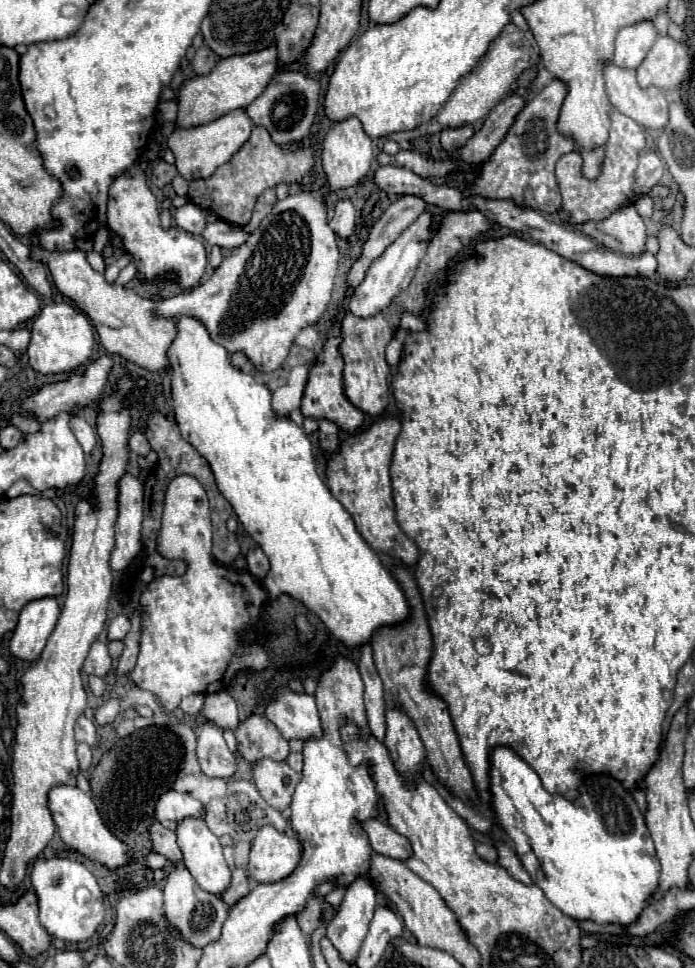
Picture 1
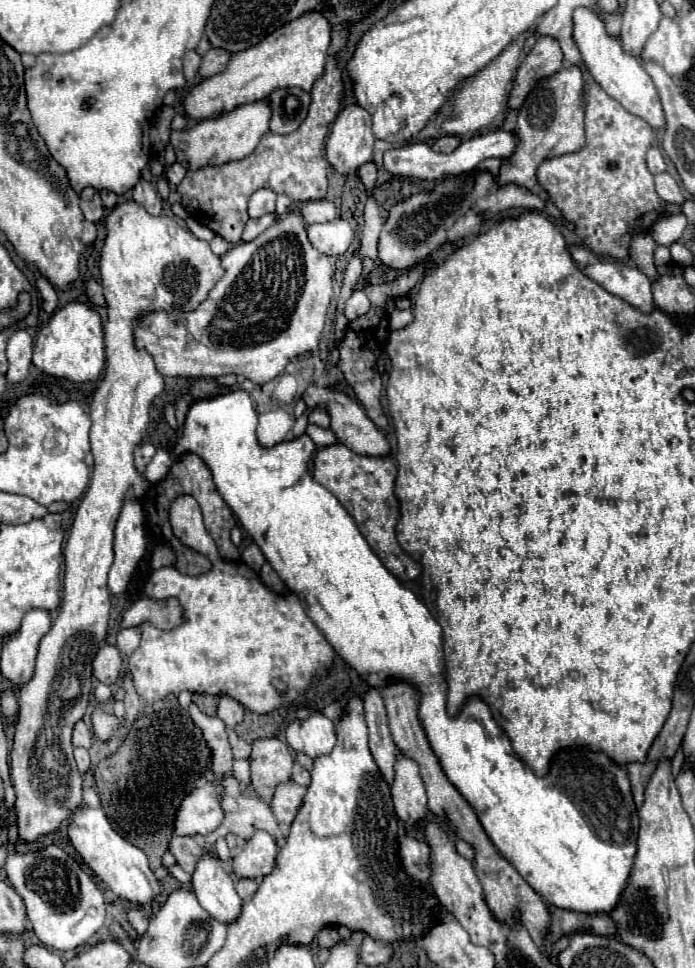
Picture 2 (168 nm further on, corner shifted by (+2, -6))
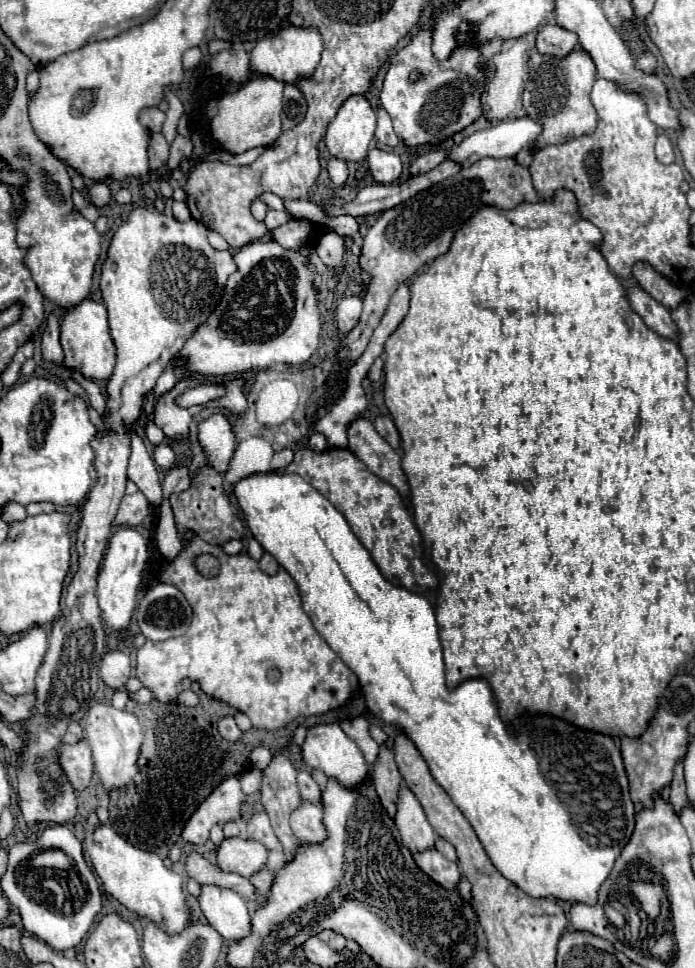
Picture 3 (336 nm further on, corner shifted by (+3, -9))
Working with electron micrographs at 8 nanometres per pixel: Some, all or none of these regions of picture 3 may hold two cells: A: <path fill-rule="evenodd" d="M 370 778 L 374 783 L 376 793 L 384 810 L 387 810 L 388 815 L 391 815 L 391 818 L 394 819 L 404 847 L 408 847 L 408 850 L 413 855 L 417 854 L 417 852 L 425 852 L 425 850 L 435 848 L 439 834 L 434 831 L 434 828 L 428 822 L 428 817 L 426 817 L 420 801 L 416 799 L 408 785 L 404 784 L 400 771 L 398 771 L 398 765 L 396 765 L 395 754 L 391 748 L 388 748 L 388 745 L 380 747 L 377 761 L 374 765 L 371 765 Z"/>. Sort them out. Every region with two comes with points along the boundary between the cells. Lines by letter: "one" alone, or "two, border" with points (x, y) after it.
A: two, border (403, 783), (399, 789), (394, 818)

